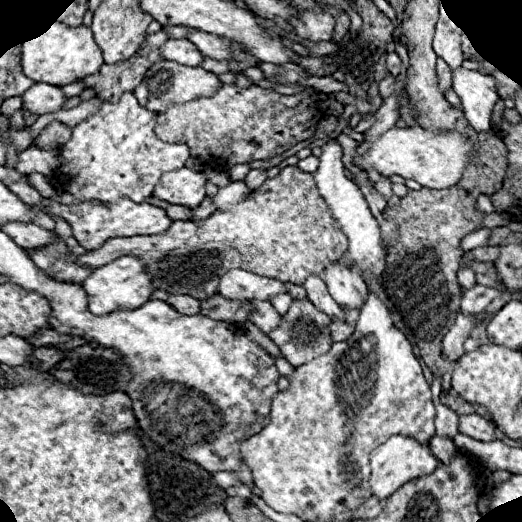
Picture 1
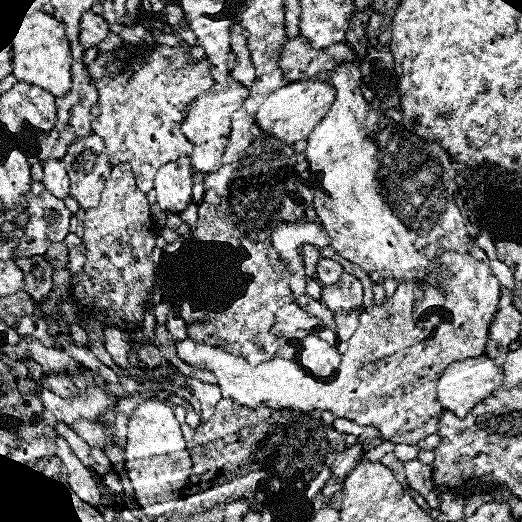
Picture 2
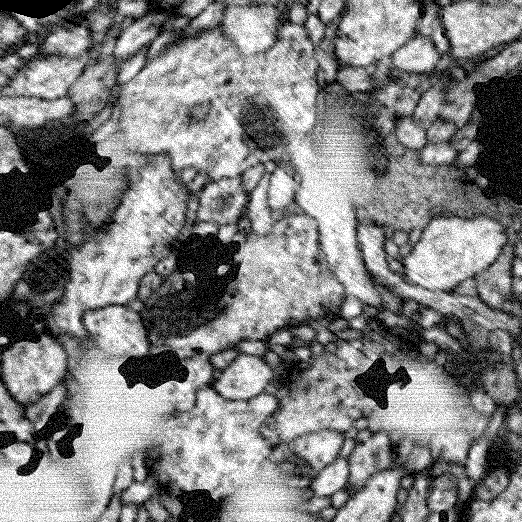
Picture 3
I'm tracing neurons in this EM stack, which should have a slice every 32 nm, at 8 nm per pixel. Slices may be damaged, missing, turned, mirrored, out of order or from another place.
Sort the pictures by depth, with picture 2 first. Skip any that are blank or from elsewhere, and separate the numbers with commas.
2, 3, 1

